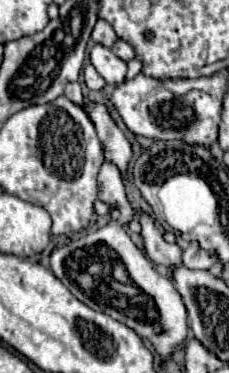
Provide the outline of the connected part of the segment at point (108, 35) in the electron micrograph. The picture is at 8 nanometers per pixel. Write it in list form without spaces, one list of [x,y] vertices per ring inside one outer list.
[[[98,20],[92,30],[92,40],[110,48],[114,44],[114,40],[118,40],[118,36],[114,36],[114,28],[110,28],[110,24],[106,24],[106,20]]]

